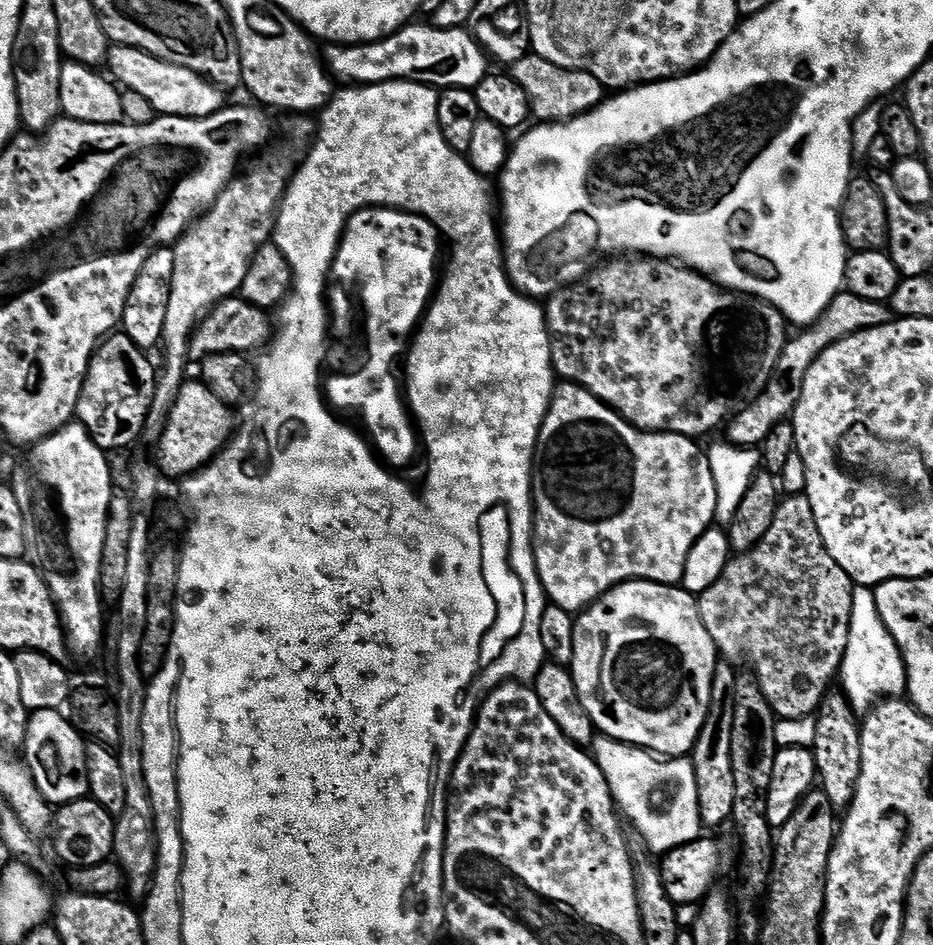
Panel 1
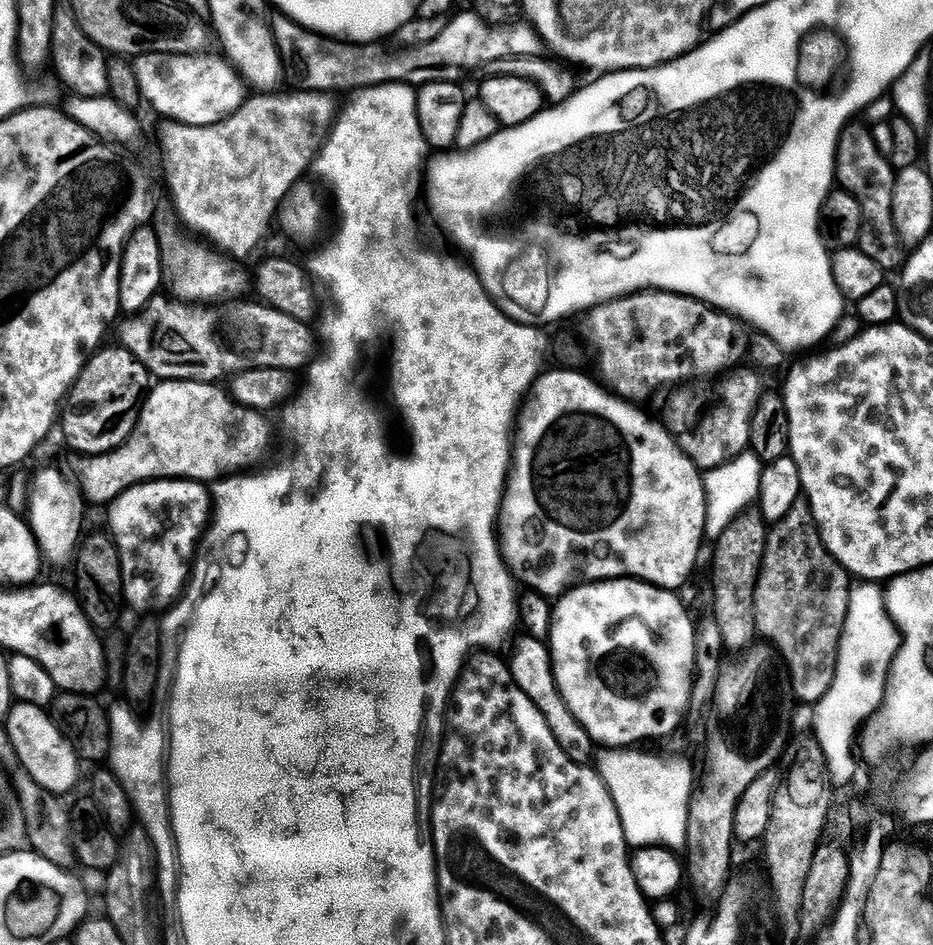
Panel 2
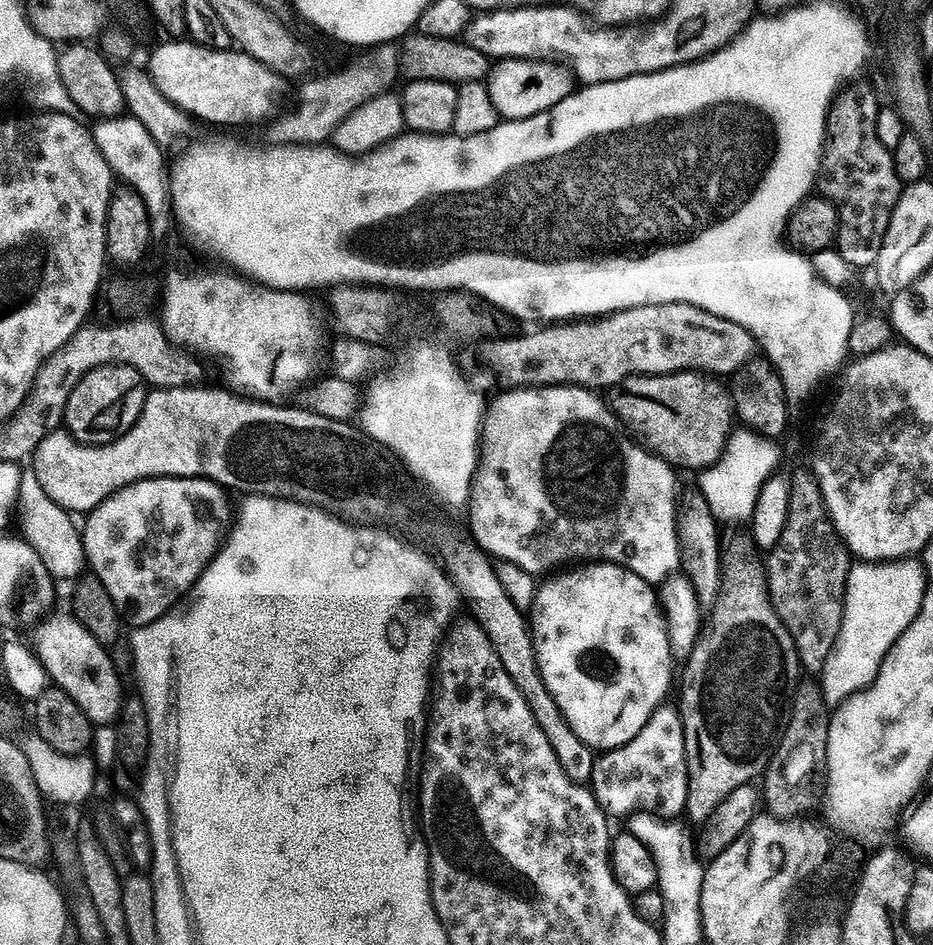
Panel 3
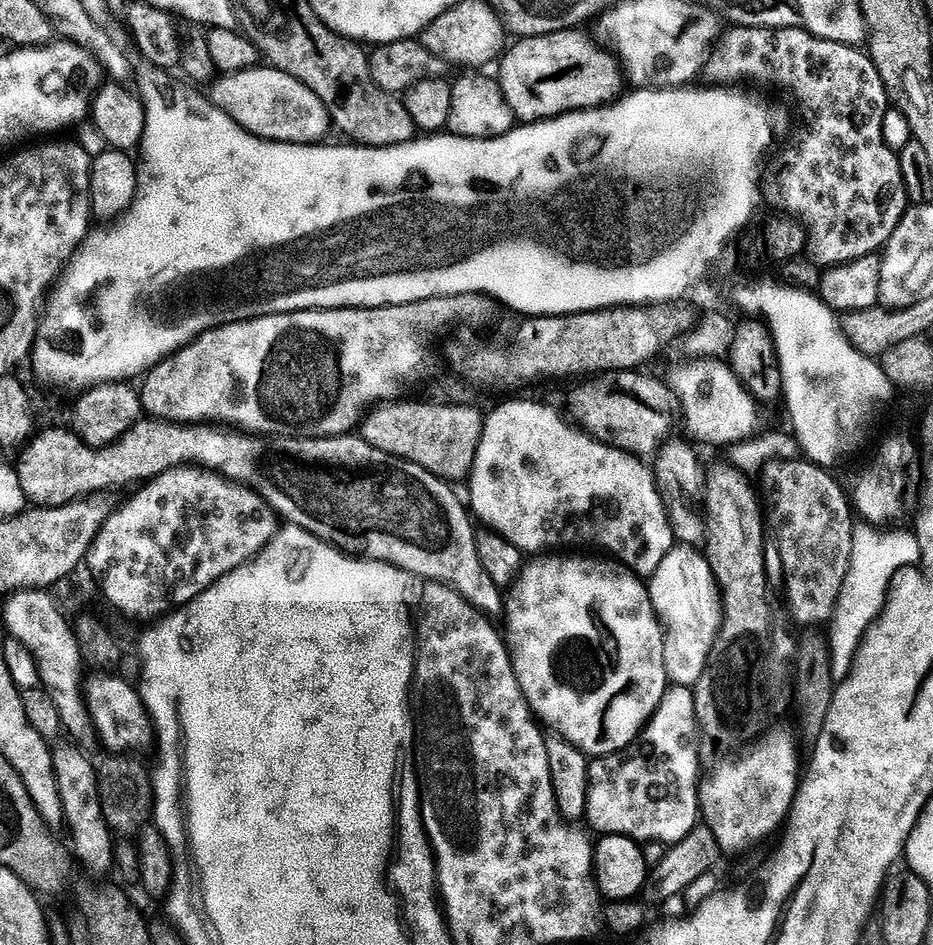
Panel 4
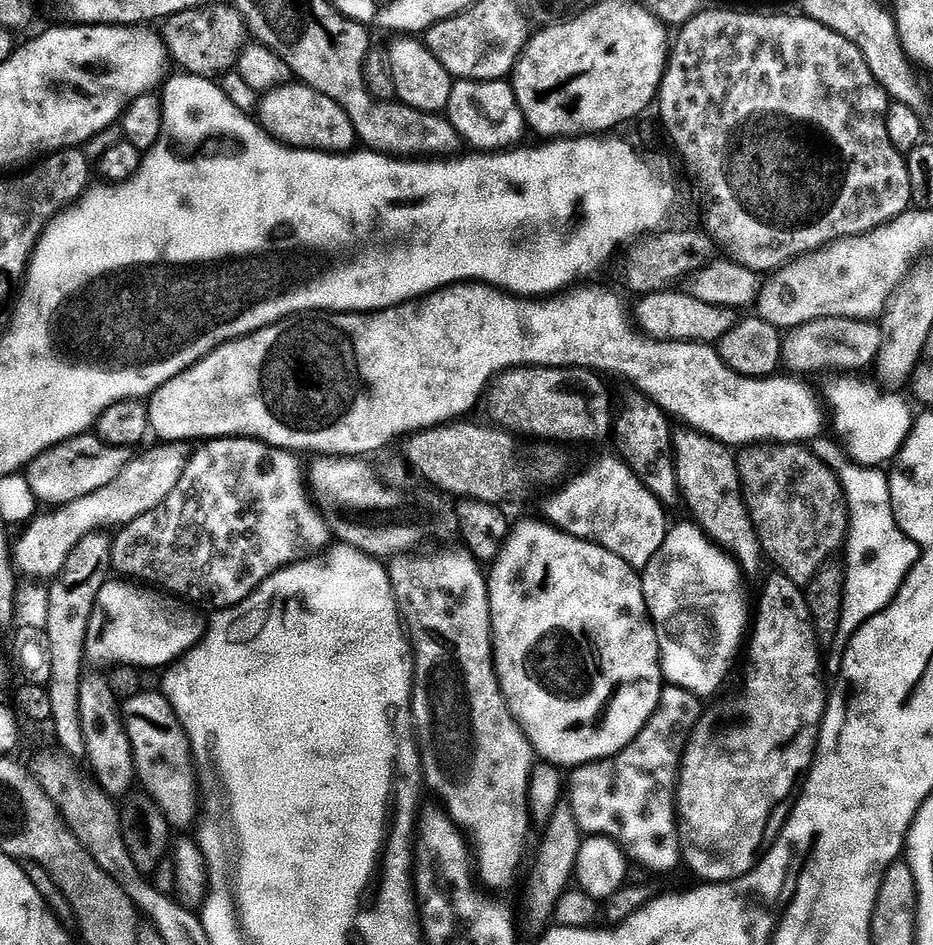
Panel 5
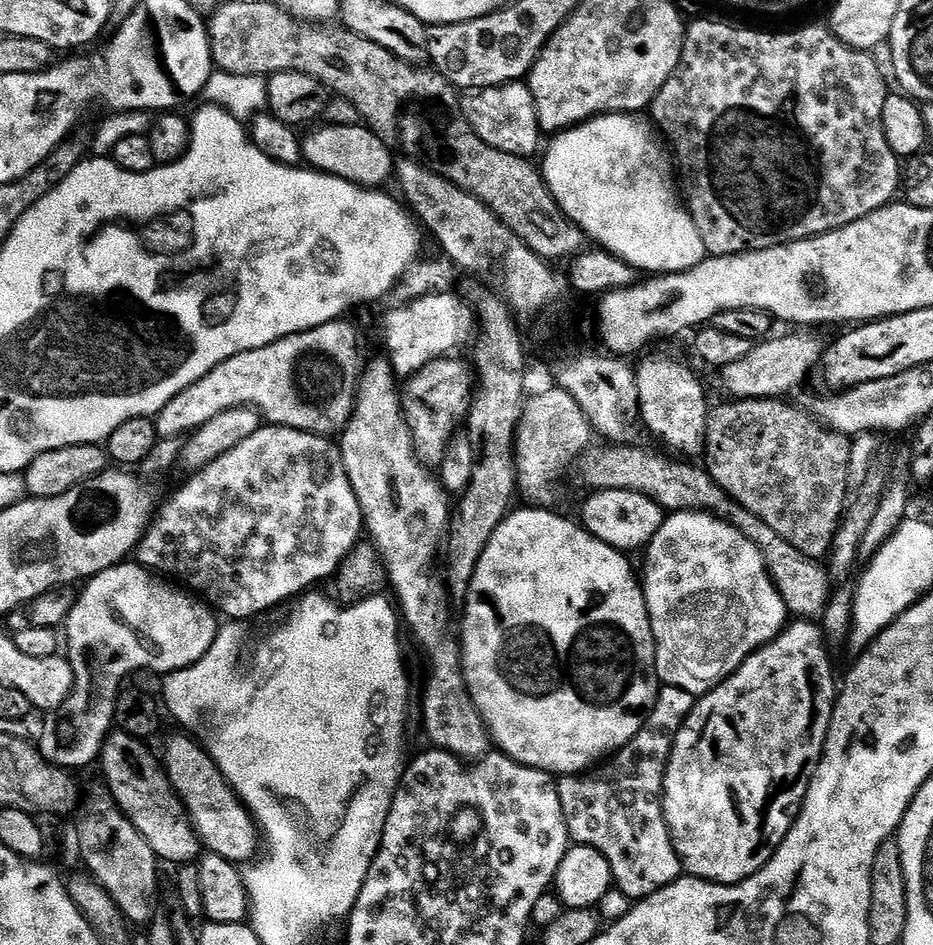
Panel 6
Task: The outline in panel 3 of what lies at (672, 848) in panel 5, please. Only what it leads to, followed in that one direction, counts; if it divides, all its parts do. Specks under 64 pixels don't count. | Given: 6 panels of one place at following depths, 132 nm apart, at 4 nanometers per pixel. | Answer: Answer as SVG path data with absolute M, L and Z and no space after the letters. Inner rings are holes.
M661 706L646 722L646 726L626 746L615 748L596 757L590 791L609 817L632 816L635 812L649 812L652 818L672 822L675 816L684 816L688 807L688 774L686 742L683 740L683 722L675 707Z

